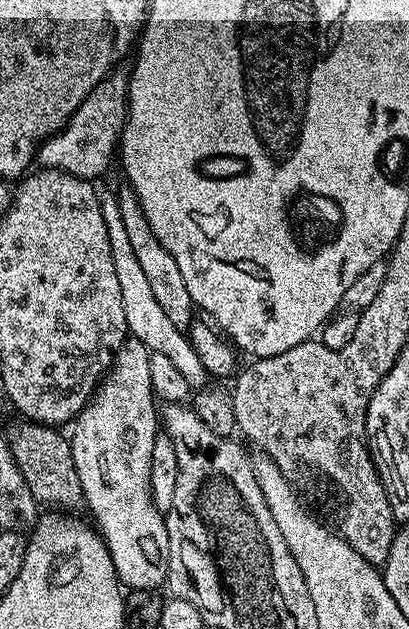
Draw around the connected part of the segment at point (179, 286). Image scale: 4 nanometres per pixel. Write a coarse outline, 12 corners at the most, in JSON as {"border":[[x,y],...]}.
{"border":[[130,186],[118,209],[158,305],[185,332],[196,306]]}

